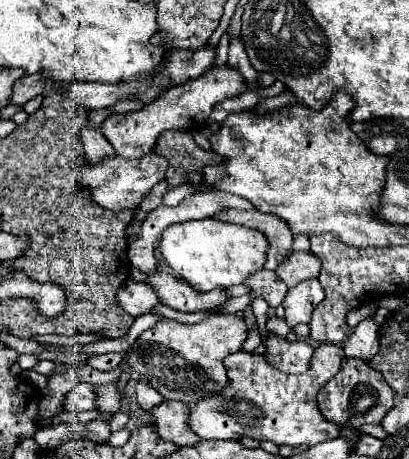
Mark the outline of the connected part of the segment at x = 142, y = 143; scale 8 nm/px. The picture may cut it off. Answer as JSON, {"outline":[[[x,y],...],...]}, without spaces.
{"outline":[[[231,66],[211,68],[203,76],[195,78],[193,82],[185,82],[185,86],[173,86],[165,90],[161,96],[155,98],[155,102],[143,106],[137,112],[111,114],[101,124],[101,130],[117,154],[121,154],[123,158],[143,158],[153,150],[161,132],[171,128],[189,130],[193,128],[193,124],[201,124],[205,118],[209,118],[215,104],[223,102],[225,98],[239,96],[245,90],[247,90],[247,82],[241,78],[241,74],[235,68]]]}

